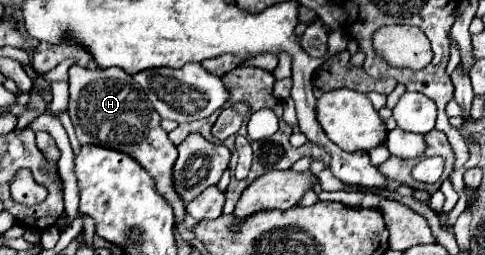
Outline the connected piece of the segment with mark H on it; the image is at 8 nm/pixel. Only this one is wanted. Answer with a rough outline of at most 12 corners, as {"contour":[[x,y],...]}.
{"contour":[[70,68],[80,144],[136,158],[172,204],[176,146],[132,76]]}

